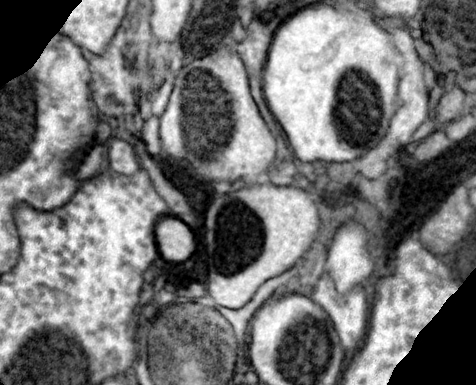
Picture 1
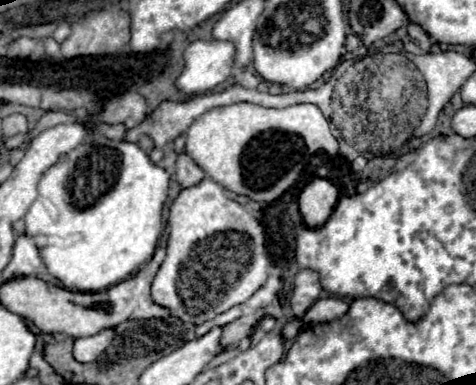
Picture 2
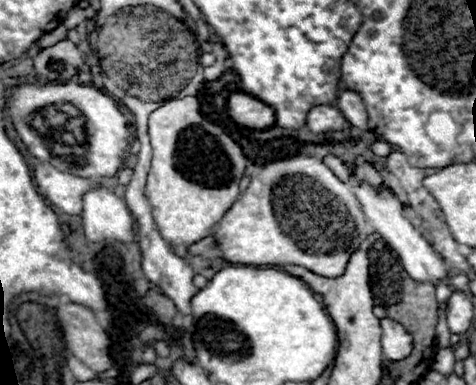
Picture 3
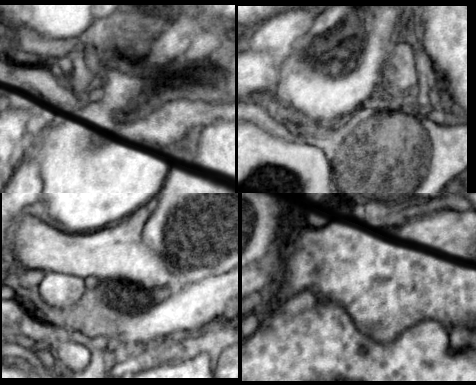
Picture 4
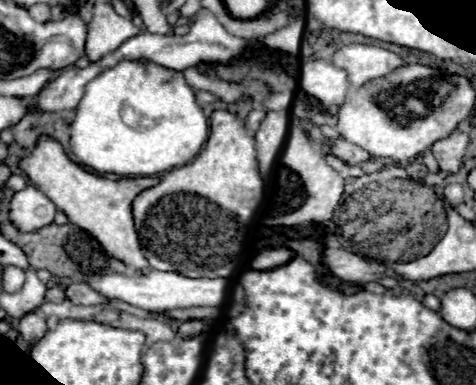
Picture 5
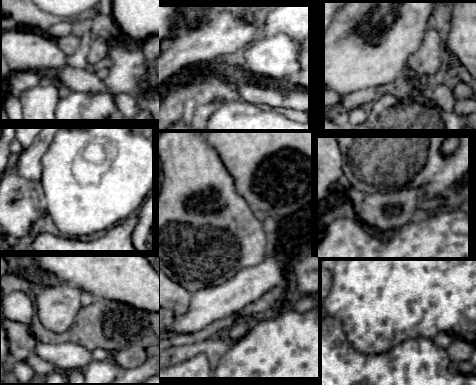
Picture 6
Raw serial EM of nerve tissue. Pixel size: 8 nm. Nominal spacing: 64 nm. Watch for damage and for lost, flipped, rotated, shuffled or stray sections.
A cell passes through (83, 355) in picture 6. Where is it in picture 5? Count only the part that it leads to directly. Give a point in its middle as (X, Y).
(2, 253)

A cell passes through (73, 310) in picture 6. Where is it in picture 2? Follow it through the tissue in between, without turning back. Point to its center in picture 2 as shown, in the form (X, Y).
(87, 350)

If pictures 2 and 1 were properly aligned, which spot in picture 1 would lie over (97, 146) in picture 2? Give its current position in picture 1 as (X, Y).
(375, 135)

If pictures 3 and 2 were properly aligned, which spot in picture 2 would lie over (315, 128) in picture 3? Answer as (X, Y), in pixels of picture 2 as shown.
(302, 270)

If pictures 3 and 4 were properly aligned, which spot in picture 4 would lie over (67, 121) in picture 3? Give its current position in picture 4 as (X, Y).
(339, 61)

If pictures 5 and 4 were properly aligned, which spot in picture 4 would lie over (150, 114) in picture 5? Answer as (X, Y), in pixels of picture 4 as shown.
(111, 161)

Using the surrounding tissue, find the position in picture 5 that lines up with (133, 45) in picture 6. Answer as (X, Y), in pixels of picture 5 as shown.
(219, 23)

